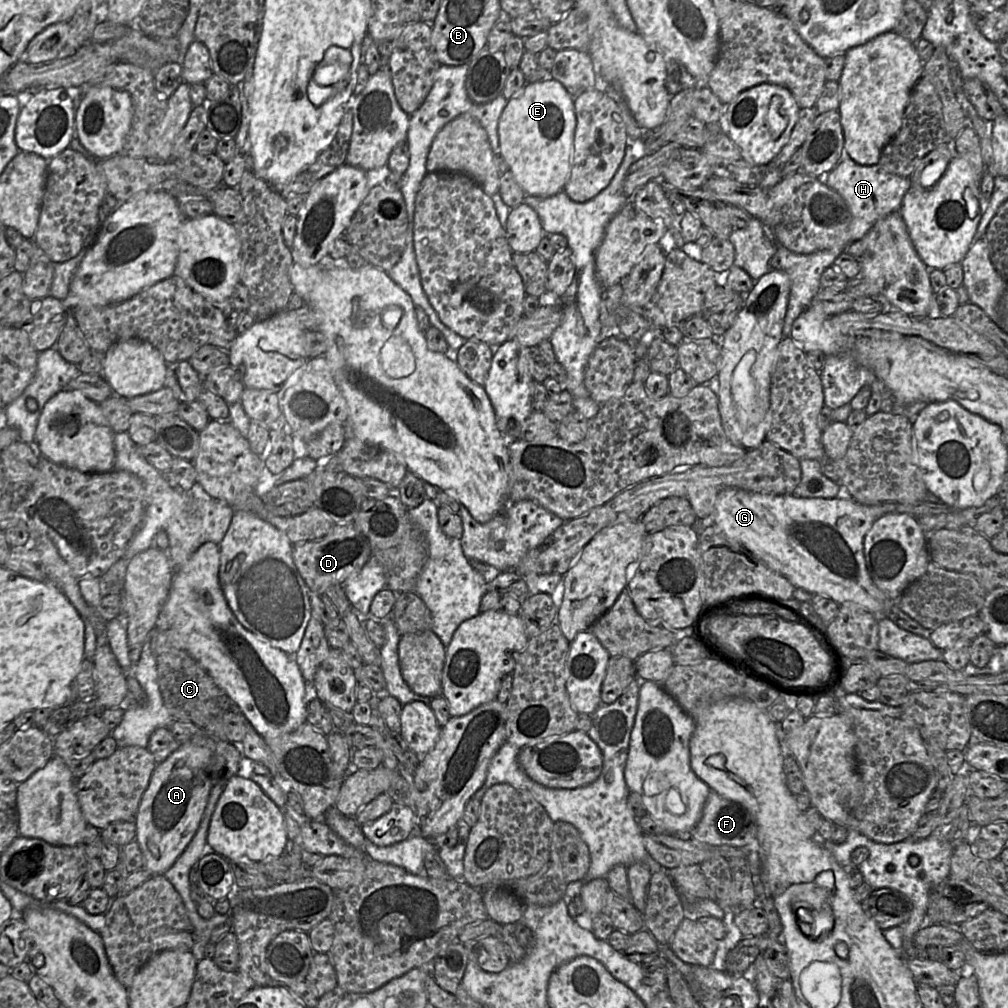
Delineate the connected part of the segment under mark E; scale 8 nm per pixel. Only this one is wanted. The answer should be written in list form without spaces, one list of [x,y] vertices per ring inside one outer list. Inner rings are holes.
[[[556,80],[526,83],[525,87],[508,101],[498,122],[499,144],[509,171],[525,194],[549,197],[563,190],[571,169],[575,128],[574,98]]]

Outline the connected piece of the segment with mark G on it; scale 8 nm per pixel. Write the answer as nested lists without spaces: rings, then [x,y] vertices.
[[[727,488],[722,490],[716,497],[714,511],[712,514],[713,525],[730,541],[738,542],[743,548],[752,553],[756,558],[764,562],[769,568],[784,576],[795,588],[801,588],[813,595],[824,595],[833,599],[839,605],[844,602],[856,603],[875,615],[879,621],[885,618],[882,614],[884,609],[892,607],[896,601],[891,600],[883,591],[881,591],[872,581],[865,564],[864,556],[864,537],[871,529],[876,520],[888,513],[895,512],[895,502],[884,502],[879,505],[864,505],[851,499],[851,497],[836,497],[833,499],[825,498],[801,498],[793,495],[770,495],[763,493],[748,492],[736,488]]]

